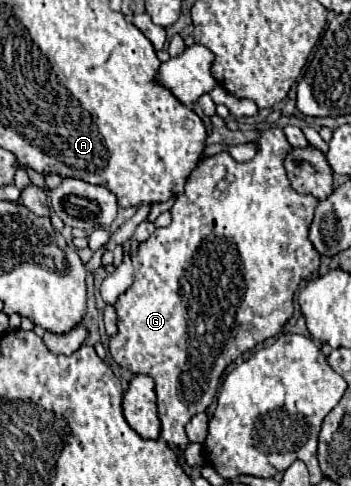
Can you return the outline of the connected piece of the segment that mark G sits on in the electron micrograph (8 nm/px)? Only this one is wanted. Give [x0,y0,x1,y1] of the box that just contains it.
[110,127,320,449]

